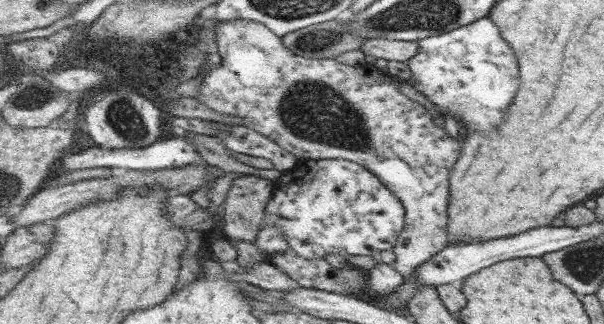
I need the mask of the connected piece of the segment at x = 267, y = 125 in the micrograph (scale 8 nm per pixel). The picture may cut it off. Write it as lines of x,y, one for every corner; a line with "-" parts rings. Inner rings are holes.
229,20
220,21
217,25
216,30
216,42
219,47
219,54
221,55
221,64
209,70
207,74
204,75
201,85
199,86
199,94
195,98
199,103
204,104
208,108
219,112
222,115
234,115
235,117
240,117
244,119
245,126
270,137
273,141
279,143
283,146
285,151
292,153
296,158
300,160
303,156
309,160
319,160
319,159
343,159
347,161
355,162
357,165
364,166
372,174
376,174
382,184
386,186
388,190
393,192
394,196
398,198
399,201
403,202
406,206
406,225
403,228
402,236
399,237
394,243
394,248
392,249
393,255
395,255
395,260
393,261
393,267
405,267
405,269
398,269
398,272
402,275
402,281
413,280
413,269
409,267
419,267
431,257
435,256
435,253
419,253
421,249
427,249
427,251
439,251
447,245
447,239
445,239
445,225
447,225
447,197
449,197
449,171
451,171
451,165
455,163
457,155
459,155
459,143
451,137
447,137
447,133
433,125
429,113
425,111
425,107
421,107
421,103
415,103
415,101
409,101
407,97
403,97
395,83
391,81
391,77
383,75
381,71
377,71
376,67
371,67
371,64
367,64
367,71
363,67
347,67
347,65
339,65
335,63
334,58
309,58
301,57
299,54
295,54
293,50
287,48
284,41
281,41
279,34
276,34
269,29
264,23
259,23
251,20

